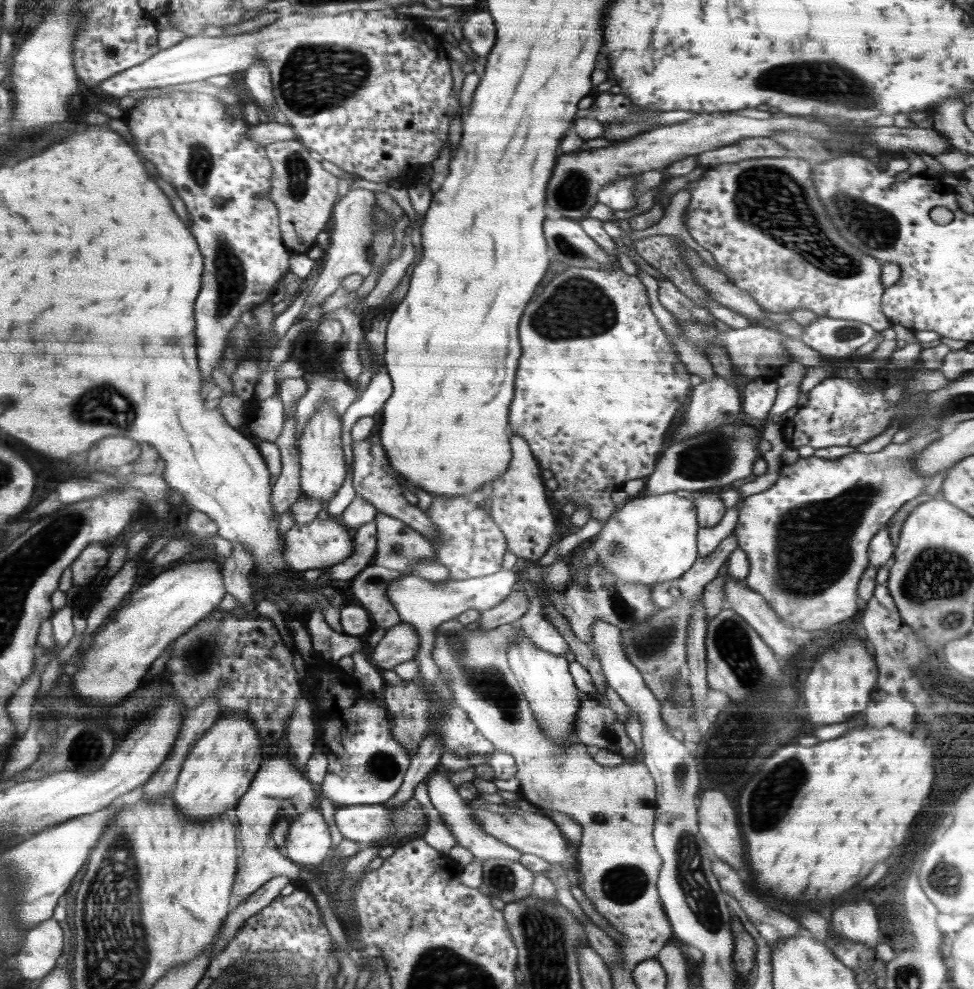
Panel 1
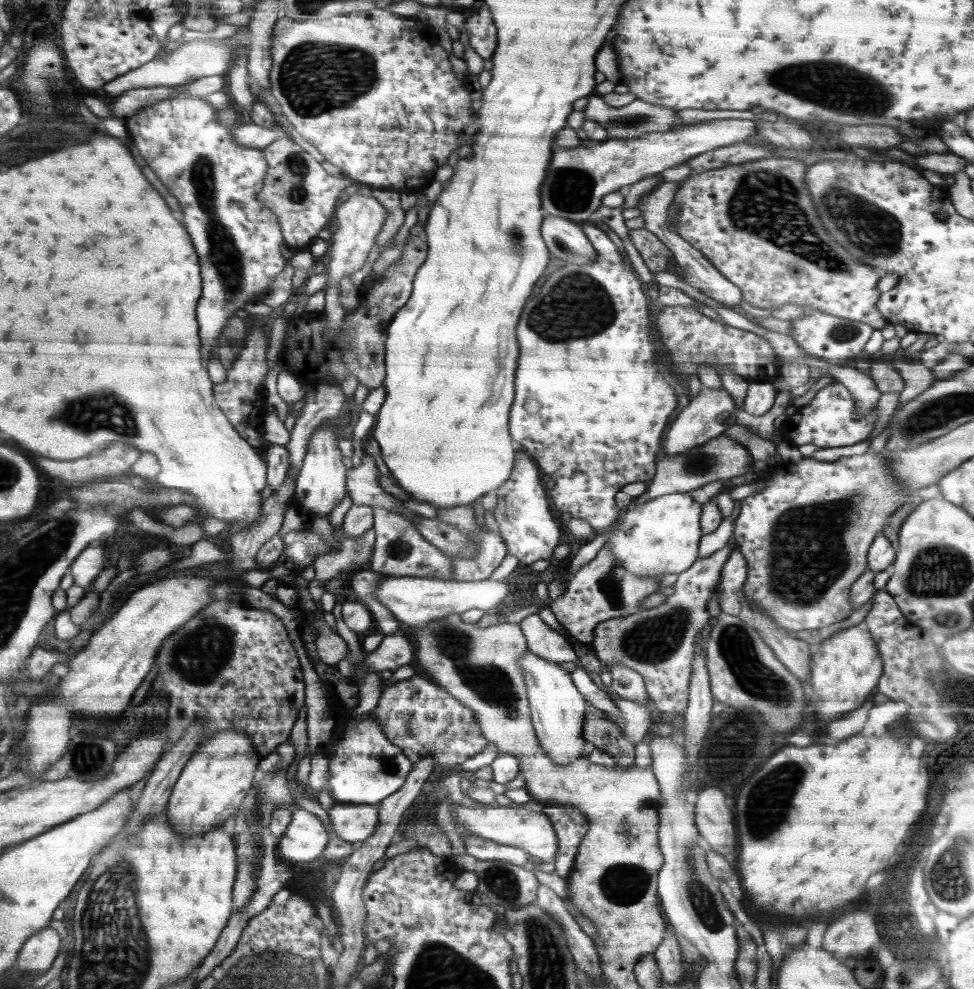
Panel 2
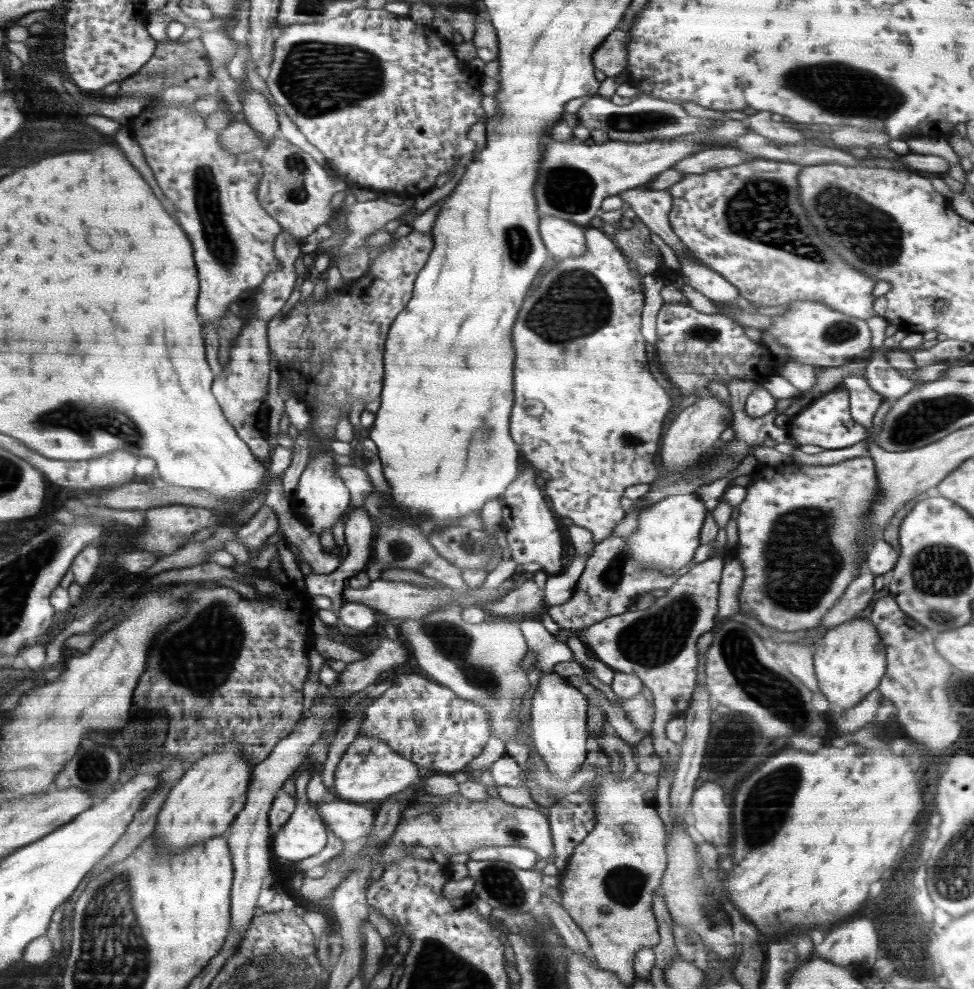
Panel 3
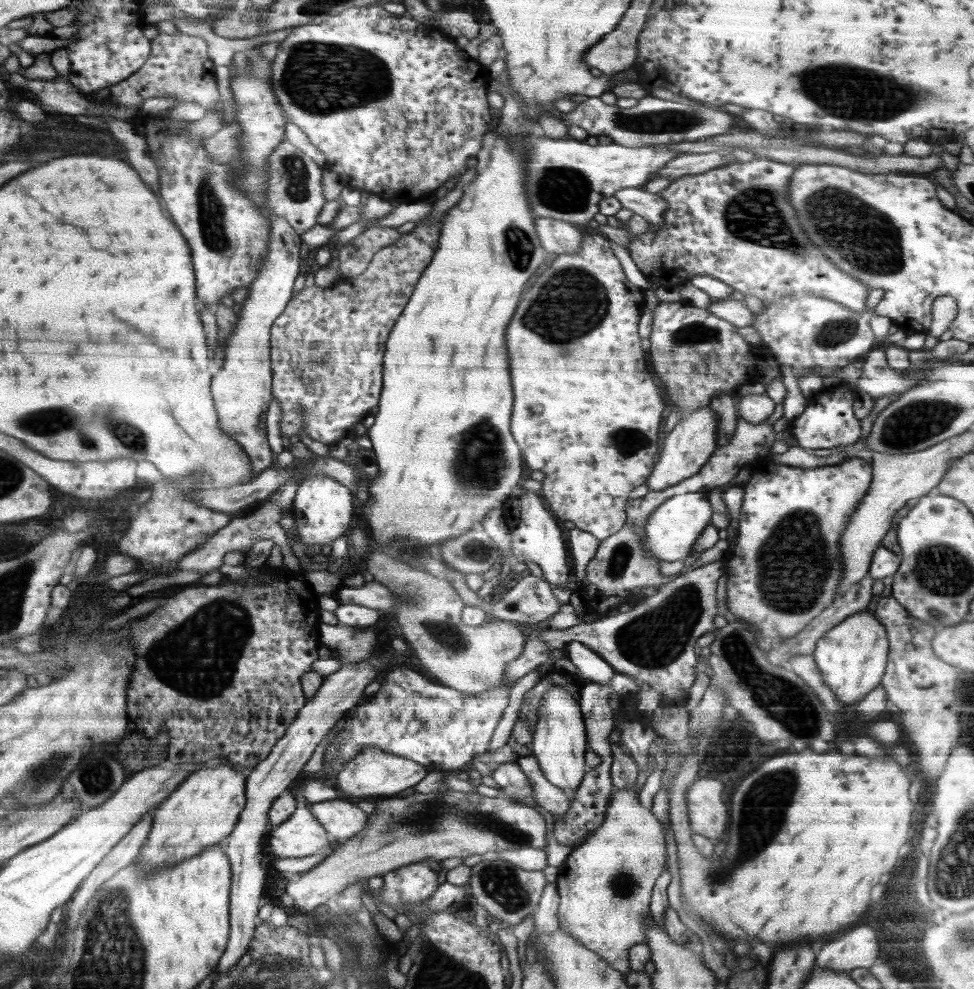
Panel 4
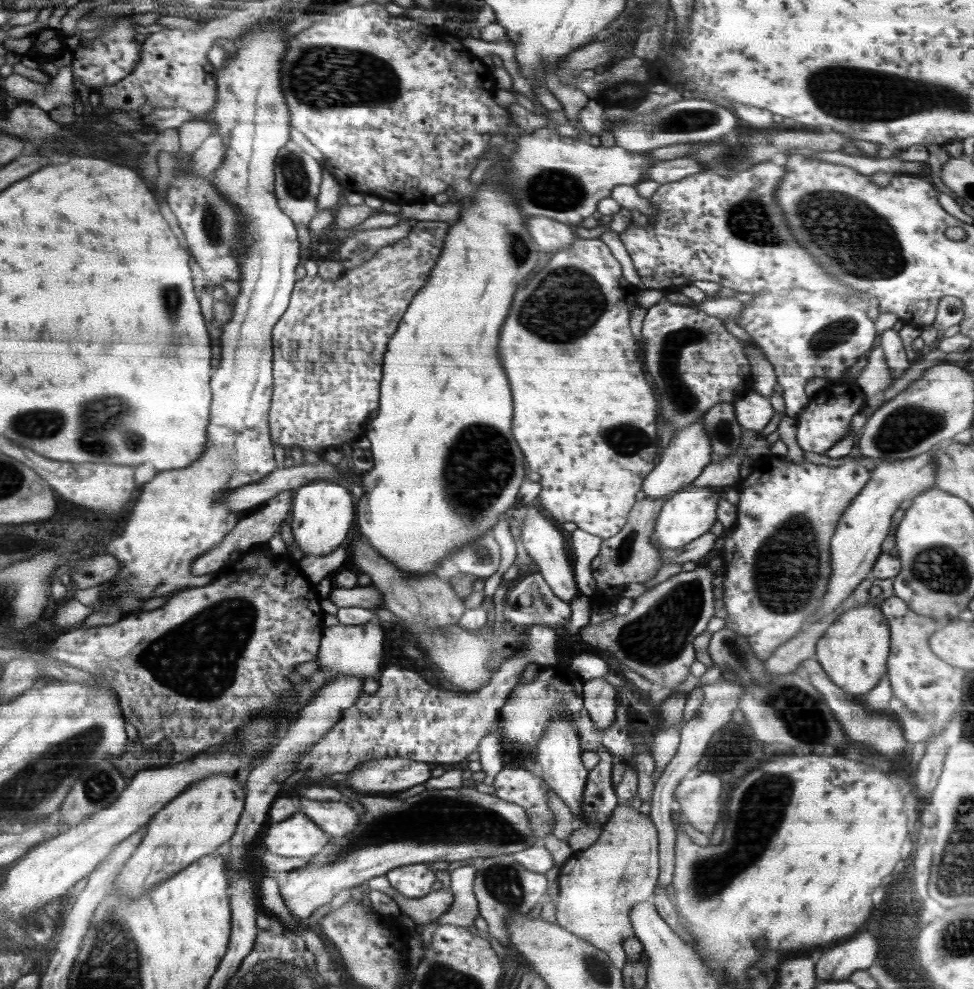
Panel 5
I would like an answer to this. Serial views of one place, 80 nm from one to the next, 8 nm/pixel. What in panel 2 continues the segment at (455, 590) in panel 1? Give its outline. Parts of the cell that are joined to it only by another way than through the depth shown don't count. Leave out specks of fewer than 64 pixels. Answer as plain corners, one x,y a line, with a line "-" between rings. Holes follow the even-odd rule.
388,576
380,582
380,588
373,594
388,610
395,614
404,627
423,627
431,620
443,619
451,614
460,614
471,608
486,612
494,611
502,605
503,599
510,593
509,581
488,578
486,580
457,582
454,579
432,579
418,576

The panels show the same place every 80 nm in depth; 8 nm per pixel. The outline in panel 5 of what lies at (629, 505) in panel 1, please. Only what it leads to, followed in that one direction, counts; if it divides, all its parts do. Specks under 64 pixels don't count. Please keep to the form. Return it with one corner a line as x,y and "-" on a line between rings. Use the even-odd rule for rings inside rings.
688,487
671,495
662,505
655,524
654,538
660,550
686,548
691,541
696,541
704,533
708,533
716,522
718,500
720,500
720,494
712,492
710,487

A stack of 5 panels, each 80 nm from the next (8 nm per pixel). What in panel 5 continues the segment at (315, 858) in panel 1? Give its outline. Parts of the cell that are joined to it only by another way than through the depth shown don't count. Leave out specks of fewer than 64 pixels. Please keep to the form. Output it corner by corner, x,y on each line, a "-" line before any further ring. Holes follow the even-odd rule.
296,813
292,815
286,822
280,822
280,824
270,824
268,822
268,830
266,830
266,836
260,838
260,842
264,840
266,844
266,850
270,853
274,852
280,857
301,857
314,856
322,850
322,846
328,844
328,834
324,834
324,830
320,830
318,825
314,822
310,822
310,819
303,813

